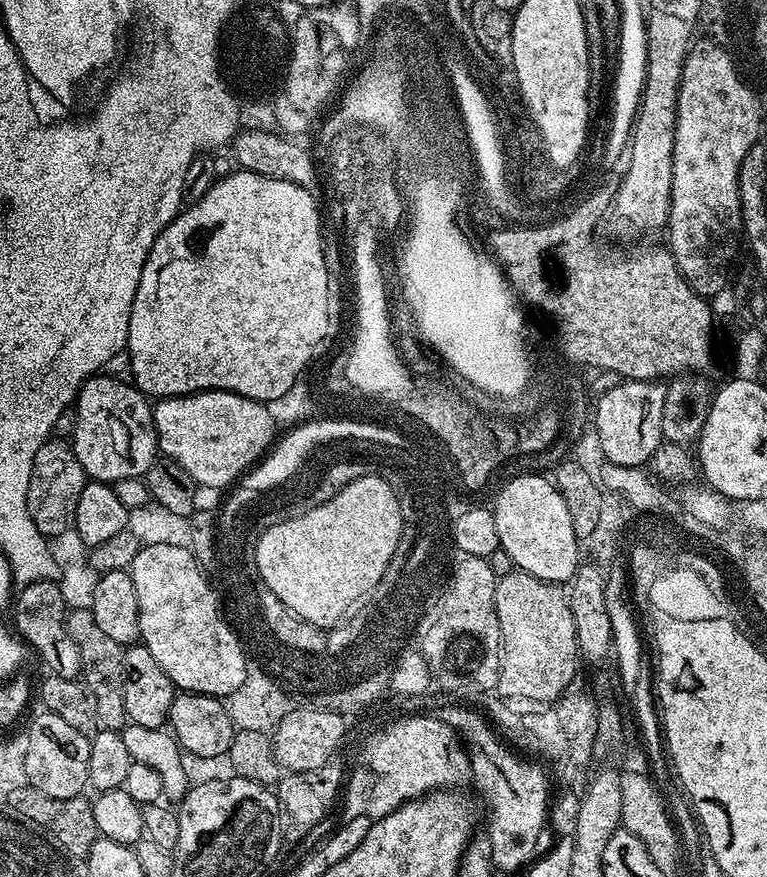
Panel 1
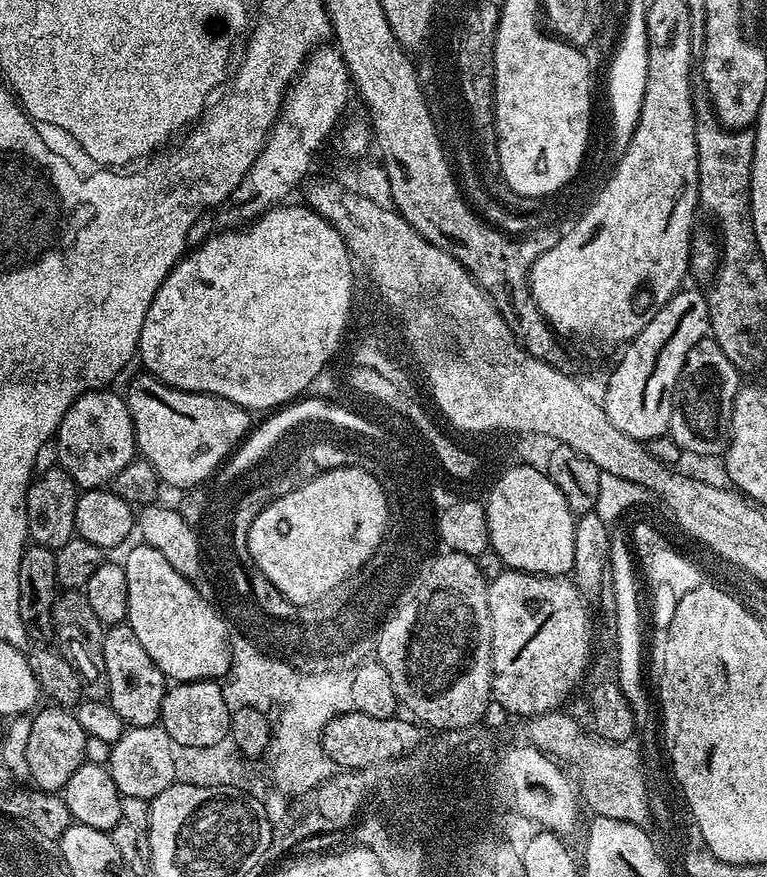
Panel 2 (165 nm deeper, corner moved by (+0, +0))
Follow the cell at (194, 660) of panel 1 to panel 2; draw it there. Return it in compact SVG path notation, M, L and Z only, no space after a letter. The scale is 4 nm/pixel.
M146 543L132 548L130 554L123 557L122 563L126 574L126 590L128 591L128 619L126 623L132 627L134 634L138 634L138 642L142 642L142 646L146 646L146 654L150 654L153 662L164 671L165 677L172 682L183 682L185 680L219 681L227 676L228 668L231 666L231 652L230 648L224 648L224 628L220 628L220 620L216 620L216 616L212 616L213 607L208 608L208 604L205 604L205 599L199 593L199 587L190 583L186 578L182 578L182 574L178 574L178 570L174 570L174 566L170 566L170 562L166 562L166 558L162 558L162 554L158 554L158 550L154 550Z

